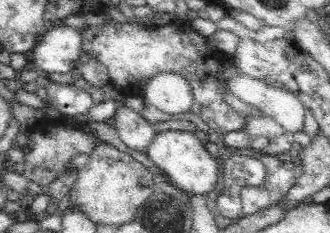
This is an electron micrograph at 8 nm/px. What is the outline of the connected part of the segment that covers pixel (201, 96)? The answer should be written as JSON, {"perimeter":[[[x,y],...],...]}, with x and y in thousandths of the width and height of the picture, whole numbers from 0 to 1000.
{"perimeter":[[[342,90],[315,112],[276,112],[242,124],[248,150],[248,215],[267,232],[279,258],[294,258],[315,275],[327,296],[327,318],[336,352],[361,369],[367,399],[385,416],[427,412],[430,378],[442,352],[485,309],[533,309],[548,318],[585,378],[585,455],[582,485],[603,498],[630,532],[630,541],[661,575],[685,575],[721,558],[742,562],[745,528],[742,494],[727,489],[721,476],[703,468],[679,421],[697,403],[691,335],[667,326],[667,283],[679,262],[703,258],[703,236],[682,223],[667,236],[661,215],[627,180],[627,159],[597,142],[570,90],[558,94],[518,94],[509,107],[464,112],[452,103],[424,103],[412,94],[397,99],[358,99]]]}

